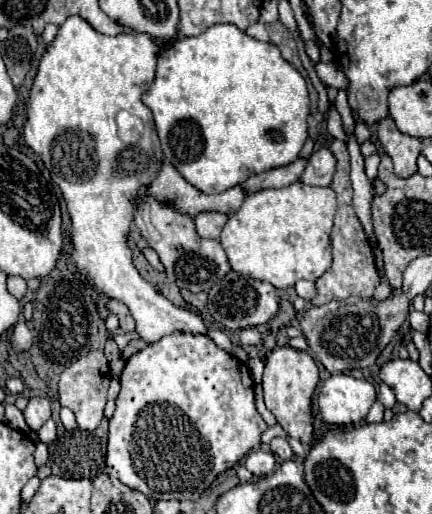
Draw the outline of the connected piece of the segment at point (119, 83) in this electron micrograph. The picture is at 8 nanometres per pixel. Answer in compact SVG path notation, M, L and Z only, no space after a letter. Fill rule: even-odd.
M70 16L60 26L56 40L46 48L40 60L38 74L30 90L28 120L24 124L22 134L26 144L36 154L40 154L48 172L52 174L52 180L60 186L64 194L72 218L72 260L76 262L76 268L84 270L84 274L88 274L88 282L92 282L102 294L116 298L130 308L136 320L136 332L148 344L158 342L162 336L172 334L176 330L190 334L206 334L206 324L198 314L174 306L138 274L138 270L132 264L132 252L126 244L126 234L134 216L134 202L138 190L150 184L162 168L162 148L156 134L154 118L148 106L144 106L142 102L142 94L156 78L156 60L158 46L148 34L106 36L92 30L92 26L88 26L88 22L84 22L80 16ZM120 110L128 110L140 116L144 122L144 136L134 146L128 146L118 138L116 114Z

